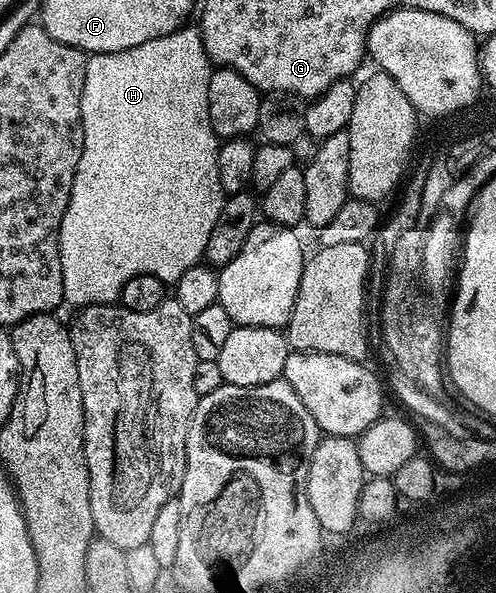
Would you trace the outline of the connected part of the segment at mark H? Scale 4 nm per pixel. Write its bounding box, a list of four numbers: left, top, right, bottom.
[59,25,224,309]

